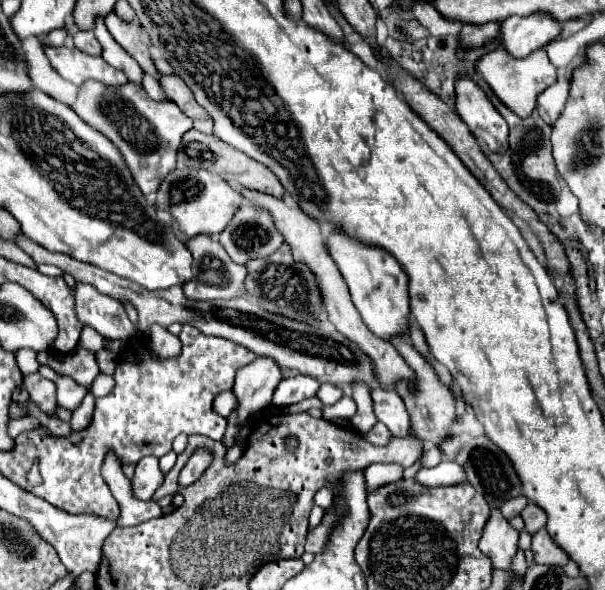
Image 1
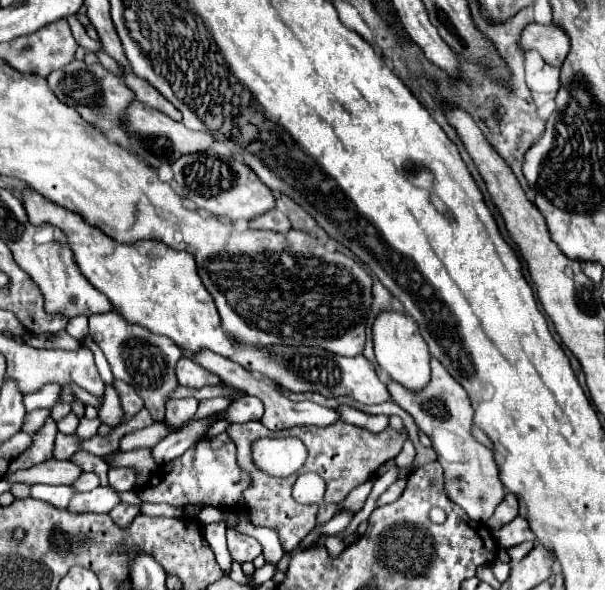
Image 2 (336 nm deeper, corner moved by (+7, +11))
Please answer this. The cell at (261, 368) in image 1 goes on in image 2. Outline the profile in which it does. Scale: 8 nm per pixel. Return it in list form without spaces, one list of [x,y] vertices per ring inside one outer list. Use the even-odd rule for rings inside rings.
[[[221,433],[211,439],[203,439],[197,445],[193,445],[191,451],[183,453],[183,457],[177,457],[157,469],[157,473],[151,477],[149,485],[145,487],[141,499],[147,503],[169,503],[177,507],[185,507],[189,503],[203,501],[205,505],[213,507],[243,507],[241,493],[249,487],[251,477],[243,473],[235,459],[235,443],[227,433]]]

